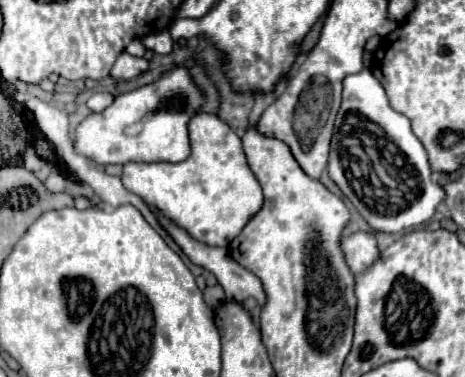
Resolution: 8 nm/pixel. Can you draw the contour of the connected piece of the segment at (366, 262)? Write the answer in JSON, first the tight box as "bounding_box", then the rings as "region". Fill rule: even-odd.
{"bounding_box":[340,231,380,275],"region":[[[356,231],[348,237],[340,239],[340,249],[344,253],[344,261],[354,275],[364,273],[380,255],[376,237],[366,231]]]}

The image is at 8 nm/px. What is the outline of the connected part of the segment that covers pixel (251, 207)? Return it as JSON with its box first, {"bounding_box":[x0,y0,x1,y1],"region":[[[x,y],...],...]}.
{"bounding_box":[124,113,262,247],"region":[[[196,113],[188,121],[190,155],[180,163],[126,163],[124,187],[156,207],[192,239],[226,247],[262,207],[262,187],[246,165],[240,137],[216,115]]]}

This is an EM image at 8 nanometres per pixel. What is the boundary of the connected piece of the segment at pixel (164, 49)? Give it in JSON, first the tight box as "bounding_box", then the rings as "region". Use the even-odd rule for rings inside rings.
{"bounding_box":[142,31,174,55],"region":[[[168,31],[152,33],[152,35],[144,37],[142,41],[144,41],[146,49],[152,49],[152,51],[156,51],[156,53],[160,53],[160,55],[170,53],[170,51],[172,51],[172,45],[174,45],[174,41],[172,41],[172,37],[170,37]]]}

